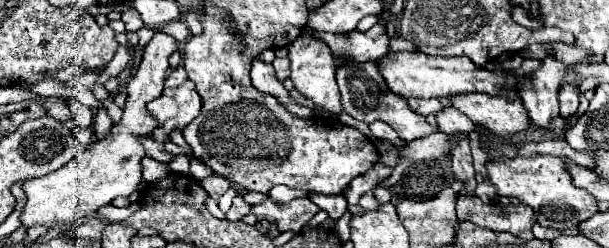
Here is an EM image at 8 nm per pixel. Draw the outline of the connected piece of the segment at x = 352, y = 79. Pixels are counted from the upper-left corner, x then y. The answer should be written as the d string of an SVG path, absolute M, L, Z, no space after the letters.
M338 57L336 59L336 81L342 93L342 107L348 115L352 115L358 121L386 121L390 127L396 129L396 133L404 139L404 141L412 141L418 137L426 137L430 133L434 133L436 129L430 127L426 123L426 119L418 113L414 113L408 105L408 101L404 97L398 97L396 93L392 93L384 81L384 77L378 71L378 61L364 61L364 63L352 63L348 65L348 61L342 61Z

